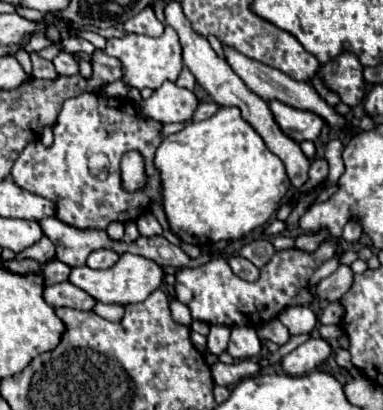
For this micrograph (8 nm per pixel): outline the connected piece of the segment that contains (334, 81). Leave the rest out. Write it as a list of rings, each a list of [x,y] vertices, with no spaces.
[[[344,52],[320,66],[320,74],[324,74],[324,82],[328,88],[336,90],[344,104],[356,106],[362,102],[366,86],[362,78],[362,64],[352,52]]]

